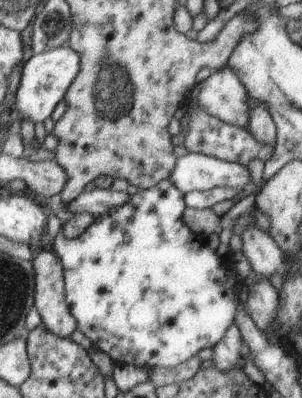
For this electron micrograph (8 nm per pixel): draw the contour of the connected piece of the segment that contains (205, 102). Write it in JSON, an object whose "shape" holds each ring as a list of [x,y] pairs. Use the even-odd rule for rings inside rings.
{"shape":[[[228,66],[210,71],[209,77],[199,84],[197,103],[201,108],[223,123],[247,128],[250,122],[249,93]]]}

